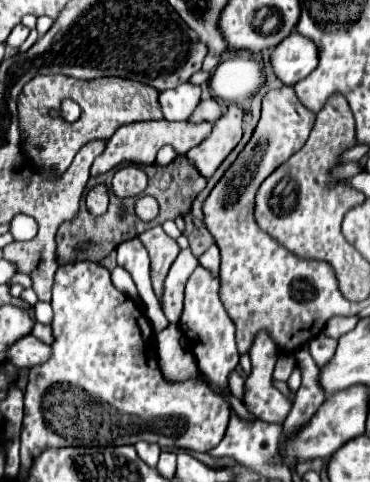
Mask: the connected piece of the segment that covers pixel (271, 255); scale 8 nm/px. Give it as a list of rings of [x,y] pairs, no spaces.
[[[283,86],[279,90],[269,90],[263,98],[263,112],[261,120],[255,128],[253,138],[243,148],[235,164],[225,172],[225,176],[217,182],[217,186],[211,190],[209,198],[203,204],[205,224],[209,232],[213,234],[219,250],[221,250],[221,302],[235,322],[235,336],[237,336],[237,350],[239,354],[249,354],[253,340],[259,332],[267,332],[271,340],[277,344],[279,350],[285,350],[285,354],[293,354],[297,348],[301,348],[305,342],[313,340],[333,316],[349,316],[349,302],[341,296],[337,288],[335,274],[329,264],[317,262],[317,260],[301,260],[295,254],[287,252],[281,244],[277,244],[271,236],[259,230],[259,226],[253,220],[253,202],[255,192],[259,184],[285,160],[289,160],[301,144],[305,144],[311,128],[315,122],[315,114],[307,110],[295,96],[293,88]]]

